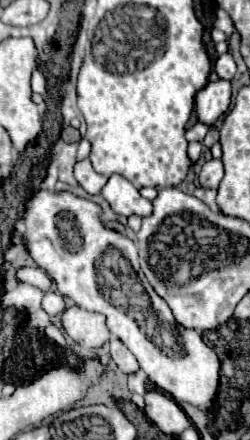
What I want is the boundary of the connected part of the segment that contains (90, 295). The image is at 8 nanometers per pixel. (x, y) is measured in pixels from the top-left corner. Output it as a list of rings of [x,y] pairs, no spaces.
[[[40,188],[30,198],[22,220],[26,224],[28,252],[32,254],[34,262],[56,282],[60,294],[68,296],[76,306],[80,306],[88,312],[104,314],[110,334],[126,344],[126,348],[140,362],[140,368],[158,384],[160,390],[208,412],[212,408],[216,392],[218,392],[220,360],[218,360],[216,352],[204,344],[200,332],[196,332],[192,328],[188,330],[174,320],[170,306],[154,292],[154,288],[146,280],[144,272],[140,270],[136,244],[130,238],[126,238],[114,230],[108,230],[100,222],[100,206],[90,200],[78,198],[70,192],[50,194],[46,188]]]

